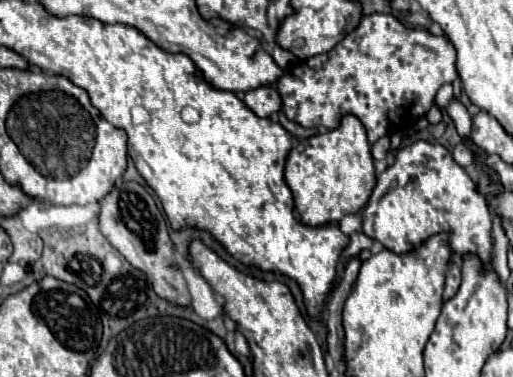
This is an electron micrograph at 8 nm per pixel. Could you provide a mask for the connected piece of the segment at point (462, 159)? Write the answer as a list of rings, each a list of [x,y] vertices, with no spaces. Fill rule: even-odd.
[[[458,143],[458,145],[452,149],[452,157],[454,157],[454,161],[456,161],[458,165],[462,165],[462,167],[472,165],[472,161],[474,161],[470,149],[468,149],[464,143]]]

